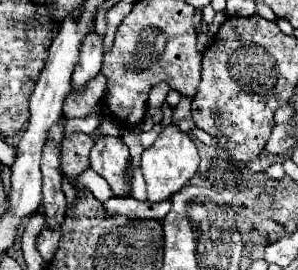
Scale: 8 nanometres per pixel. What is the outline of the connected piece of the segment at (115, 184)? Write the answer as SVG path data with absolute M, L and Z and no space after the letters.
M101 135L91 149L91 169L107 179L113 195L129 195L127 185L127 161L129 149L121 137Z

